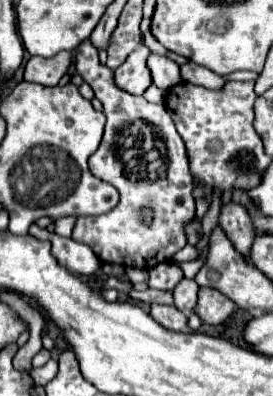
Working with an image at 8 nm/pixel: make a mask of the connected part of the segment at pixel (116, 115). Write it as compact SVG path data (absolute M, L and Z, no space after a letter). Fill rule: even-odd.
M89 39L75 49L75 69L91 85L107 117L103 141L93 157L89 157L89 169L99 179L111 183L121 199L117 207L103 215L77 217L73 239L89 245L103 263L147 267L149 257L149 267L153 267L169 261L175 251L187 245L185 225L195 217L191 171L183 139L163 105L149 103L145 97L131 95L115 85L113 71L101 65L97 49ZM141 207L153 209L153 223L149 227L141 223Z

